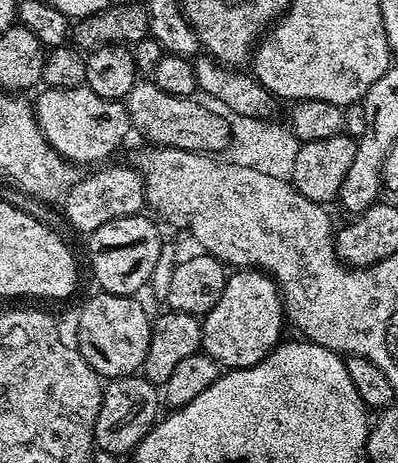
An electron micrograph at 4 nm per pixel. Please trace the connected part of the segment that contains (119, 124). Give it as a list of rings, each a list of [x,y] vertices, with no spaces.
[[[44,87],[42,91],[39,101],[36,99],[33,107],[43,137],[63,159],[71,161],[76,166],[95,166],[111,158],[106,156],[113,155],[122,146],[127,132],[132,131],[126,107],[120,101],[93,94],[89,87],[69,90]]]

